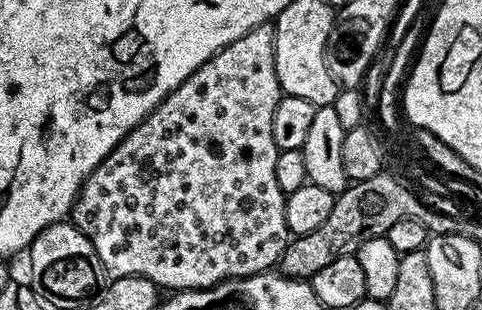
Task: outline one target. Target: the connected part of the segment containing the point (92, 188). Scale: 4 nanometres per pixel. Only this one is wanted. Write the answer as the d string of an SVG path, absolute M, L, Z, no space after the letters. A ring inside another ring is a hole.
M265 24L254 28L250 32L246 32L246 36L242 36L238 40L234 40L226 48L222 48L211 58L206 60L206 64L202 64L191 74L186 80L182 80L182 84L178 84L178 88L174 88L167 94L162 101L151 110L139 123L130 131L125 138L117 144L102 160L102 164L98 164L98 168L94 168L94 172L90 172L90 176L82 184L80 195L76 197L70 211L70 221L72 225L77 226L82 232L82 236L86 236L90 240L90 244L94 244L94 252L98 252L98 260L102 260L104 265L104 273L109 279L113 278L145 278L155 284L157 288L164 292L179 292L182 290L205 290L211 286L218 285L219 282L225 282L231 278L245 278L246 276L254 276L271 271L273 267L279 263L280 258L284 255L284 250L288 247L290 241L290 231L286 224L286 208L284 207L286 195L282 188L278 188L278 176L276 175L276 165L278 164L278 156L280 149L274 144L274 116L278 112L278 104L282 97L282 91L278 84L278 72L274 68L274 32L272 26Z

